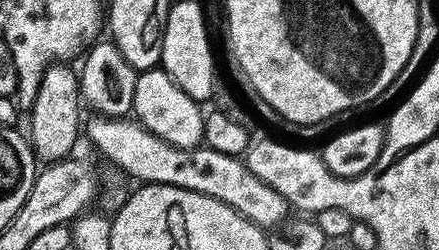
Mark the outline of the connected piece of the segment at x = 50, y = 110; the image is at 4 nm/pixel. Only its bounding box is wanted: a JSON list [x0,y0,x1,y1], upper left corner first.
[29,61,81,164]

